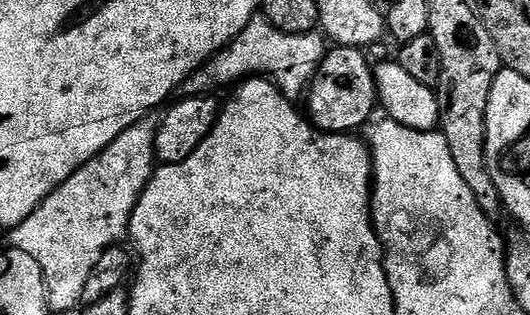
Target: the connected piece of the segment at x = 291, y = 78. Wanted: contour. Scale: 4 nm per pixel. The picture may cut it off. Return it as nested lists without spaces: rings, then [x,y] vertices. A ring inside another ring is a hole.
[[[254,18],[241,33],[221,52],[216,52],[202,68],[197,69],[183,85],[185,96],[203,96],[206,94],[217,94],[220,88],[226,90],[250,79],[268,78],[284,92],[287,99],[294,102],[300,101],[308,93],[309,85],[313,82],[313,76],[317,73],[317,68],[321,65],[321,59],[325,57],[327,51],[327,40],[320,31],[304,32],[303,34],[287,34],[279,30],[270,20],[264,18]]]

